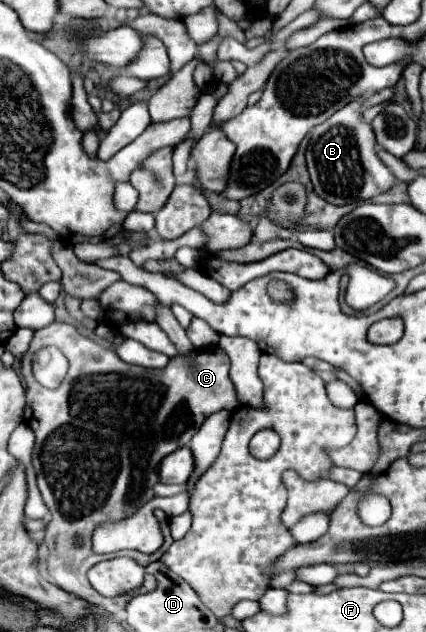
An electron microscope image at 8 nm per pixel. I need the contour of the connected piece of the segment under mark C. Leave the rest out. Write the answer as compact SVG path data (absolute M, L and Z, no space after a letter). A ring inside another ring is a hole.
M52 323L34 333L30 351L22 359L26 381L24 421L36 433L38 489L52 513L42 541L48 547L48 573L50 581L66 593L120 615L132 595L156 587L154 577L146 577L138 589L126 595L102 597L86 577L88 569L106 557L92 551L92 531L96 523L124 519L152 499L152 487L158 483L156 465L172 451L188 445L208 415L220 409L232 411L240 405L228 377L230 359L220 347L214 349L196 351L192 357L172 357L166 369L144 369L120 361L114 351L80 335L68 323ZM48 345L58 347L68 363L76 363L76 371L98 373L70 373L70 387L66 387L66 377L56 389L40 385L32 375L30 357ZM74 533L82 535L82 547L74 549Z

